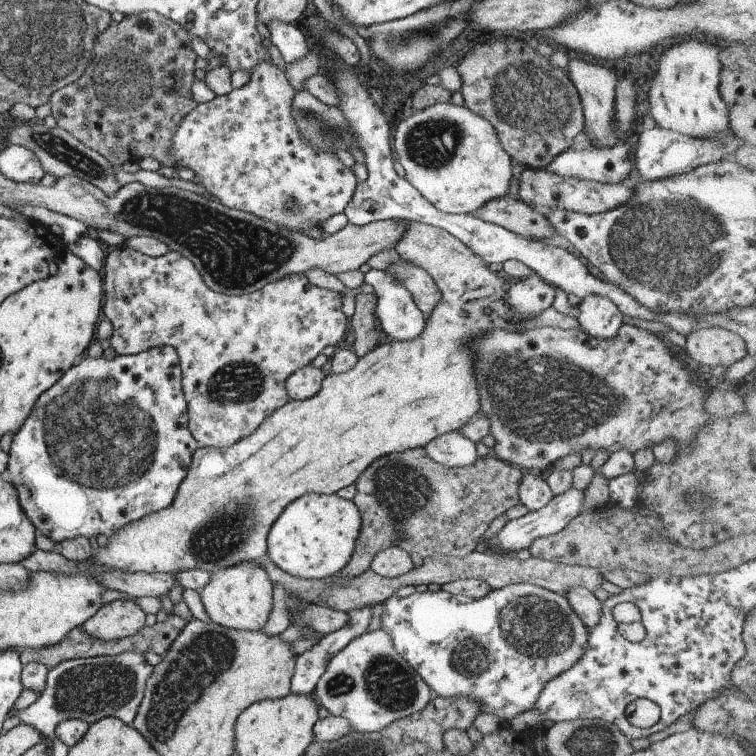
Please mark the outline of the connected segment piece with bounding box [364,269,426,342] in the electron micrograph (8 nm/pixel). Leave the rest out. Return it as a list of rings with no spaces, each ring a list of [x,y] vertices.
[[[383,270],[365,273],[364,283],[374,287],[376,315],[380,327],[391,340],[412,340],[424,330],[426,316],[416,306],[410,290]]]

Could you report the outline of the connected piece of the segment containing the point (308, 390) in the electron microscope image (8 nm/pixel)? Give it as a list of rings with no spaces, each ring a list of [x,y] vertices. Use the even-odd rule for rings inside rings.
[[[312,364],[304,366],[288,377],[286,392],[291,400],[308,399],[318,394],[326,377],[322,368],[314,368]]]

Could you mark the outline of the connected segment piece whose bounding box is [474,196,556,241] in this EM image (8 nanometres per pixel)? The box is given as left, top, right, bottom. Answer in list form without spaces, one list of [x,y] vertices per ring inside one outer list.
[[[512,196],[490,200],[474,215],[524,238],[546,241],[556,236],[546,216]]]

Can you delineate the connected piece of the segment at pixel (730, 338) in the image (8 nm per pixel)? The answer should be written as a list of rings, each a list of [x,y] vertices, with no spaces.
[[[710,327],[686,334],[686,352],[700,365],[729,367],[746,356],[747,346],[738,333]]]

